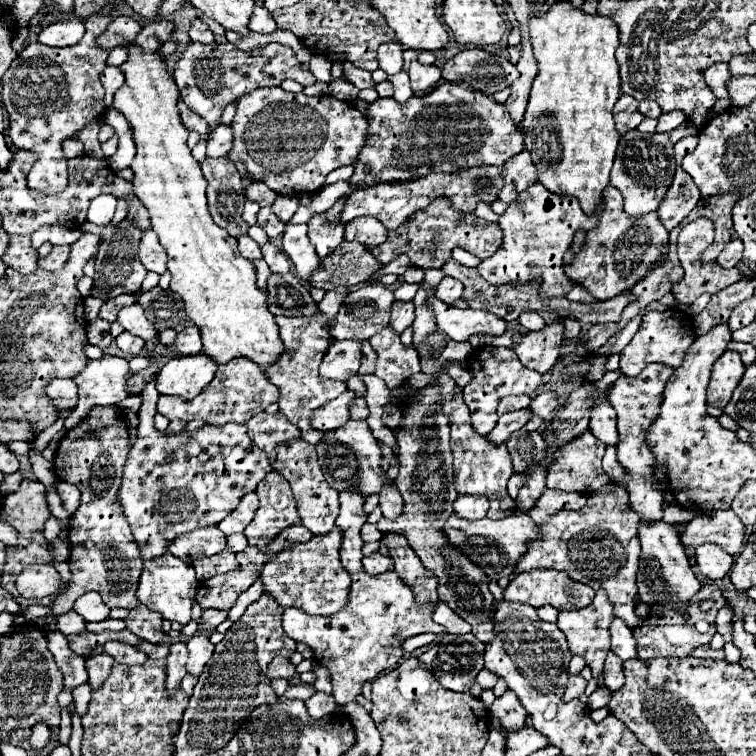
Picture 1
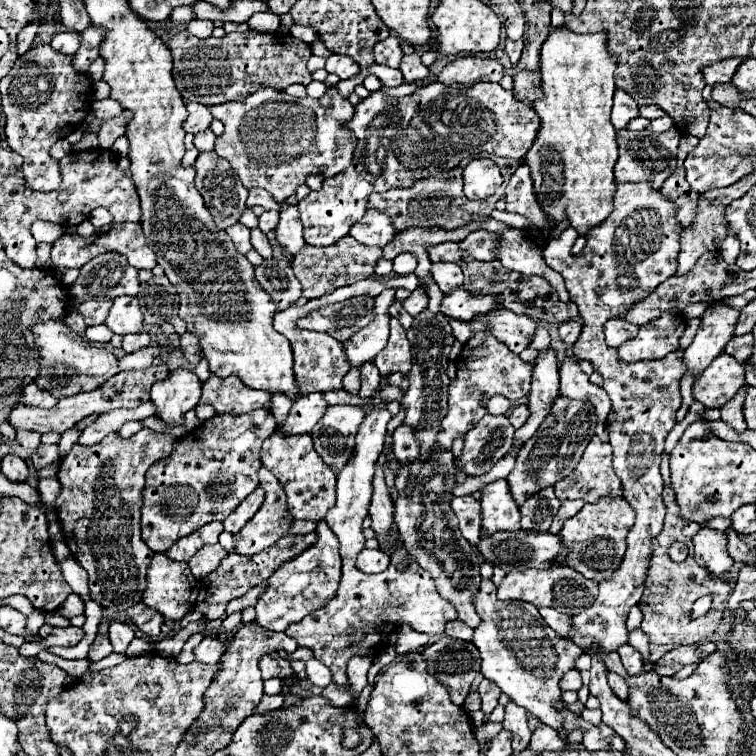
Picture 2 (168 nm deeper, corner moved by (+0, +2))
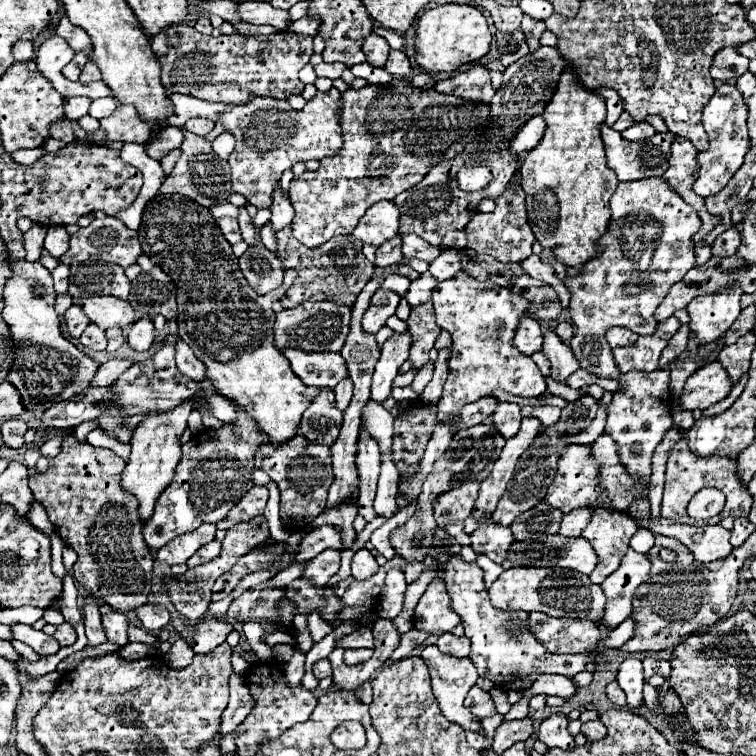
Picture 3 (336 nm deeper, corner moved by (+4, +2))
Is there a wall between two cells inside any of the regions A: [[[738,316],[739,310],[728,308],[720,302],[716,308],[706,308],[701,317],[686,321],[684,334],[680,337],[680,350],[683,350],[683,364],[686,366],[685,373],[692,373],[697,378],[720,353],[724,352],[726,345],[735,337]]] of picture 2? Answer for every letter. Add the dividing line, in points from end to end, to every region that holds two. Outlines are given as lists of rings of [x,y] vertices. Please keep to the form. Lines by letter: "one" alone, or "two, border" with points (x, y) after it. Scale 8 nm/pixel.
A: two, border (701, 317), (692, 340), (683, 350)

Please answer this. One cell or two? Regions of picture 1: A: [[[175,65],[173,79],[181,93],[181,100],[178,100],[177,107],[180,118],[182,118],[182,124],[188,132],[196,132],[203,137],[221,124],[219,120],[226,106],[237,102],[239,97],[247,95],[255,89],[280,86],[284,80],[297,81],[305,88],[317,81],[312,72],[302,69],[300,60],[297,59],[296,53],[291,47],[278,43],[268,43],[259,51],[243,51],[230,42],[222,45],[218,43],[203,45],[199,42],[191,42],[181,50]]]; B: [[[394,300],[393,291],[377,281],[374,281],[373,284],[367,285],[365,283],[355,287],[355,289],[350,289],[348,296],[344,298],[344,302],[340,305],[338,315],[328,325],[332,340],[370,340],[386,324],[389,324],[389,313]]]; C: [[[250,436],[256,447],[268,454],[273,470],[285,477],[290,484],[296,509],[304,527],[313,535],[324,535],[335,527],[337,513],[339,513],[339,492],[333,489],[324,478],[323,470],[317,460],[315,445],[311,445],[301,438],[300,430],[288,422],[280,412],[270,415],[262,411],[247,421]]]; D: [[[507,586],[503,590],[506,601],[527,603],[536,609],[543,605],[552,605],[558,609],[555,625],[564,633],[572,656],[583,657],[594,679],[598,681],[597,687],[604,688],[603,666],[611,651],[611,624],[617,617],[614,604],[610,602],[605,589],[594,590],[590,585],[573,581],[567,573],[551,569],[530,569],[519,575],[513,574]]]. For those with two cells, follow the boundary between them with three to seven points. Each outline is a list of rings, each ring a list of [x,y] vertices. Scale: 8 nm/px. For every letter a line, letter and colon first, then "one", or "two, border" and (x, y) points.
A: two, border (181, 99), (209, 124), (208, 128), (210, 130)
B: one
C: two, border (300, 438), (293, 437), (282, 441), (274, 450), (273, 464)
D: two, border (595, 590), (591, 601), (582, 608), (575, 610), (561, 609), (558, 611)

